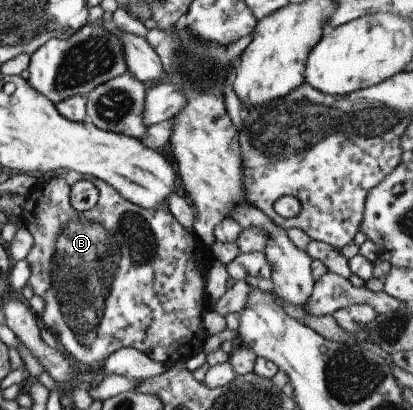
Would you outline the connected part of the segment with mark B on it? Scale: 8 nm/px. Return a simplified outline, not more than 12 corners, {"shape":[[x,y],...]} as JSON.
{"shape":[[57,175],[27,284],[80,367],[202,352],[209,244],[168,203]]}

